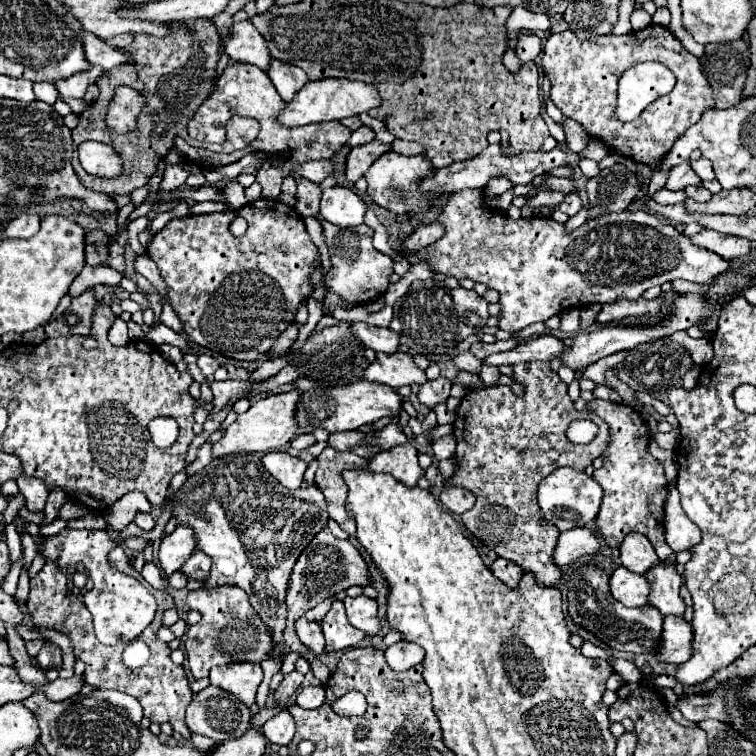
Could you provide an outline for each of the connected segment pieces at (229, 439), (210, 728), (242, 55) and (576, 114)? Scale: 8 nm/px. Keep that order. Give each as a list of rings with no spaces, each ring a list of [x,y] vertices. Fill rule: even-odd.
[[[291,390],[283,394],[271,394],[257,400],[247,412],[239,414],[237,420],[227,428],[227,434],[213,444],[213,456],[227,456],[231,452],[271,452],[289,444],[297,432],[297,404],[301,400],[301,390]]]
[[[207,686],[205,690],[201,690],[199,694],[193,696],[191,704],[187,706],[185,722],[191,732],[209,736],[217,742],[225,742],[225,740],[243,736],[243,732],[251,726],[251,716],[249,716],[249,708],[245,704],[241,704],[233,694],[229,694],[217,686]]]
[[[245,20],[245,22],[235,22],[231,26],[231,32],[223,38],[223,46],[227,48],[227,56],[233,62],[247,62],[255,64],[263,70],[269,68],[269,52],[265,46],[265,38],[257,32],[257,28]]]
[[[647,26],[639,32],[629,32],[625,36],[595,36],[591,40],[579,40],[571,30],[561,34],[551,34],[543,50],[543,72],[551,82],[551,102],[567,116],[583,124],[587,134],[597,136],[609,148],[631,156],[635,162],[649,164],[657,170],[657,164],[669,154],[675,140],[693,126],[703,110],[715,106],[713,88],[701,72],[701,62],[665,28]],[[655,60],[673,70],[677,84],[667,94],[649,104],[639,118],[633,122],[619,122],[613,116],[617,98],[617,80],[625,68],[635,62]]]

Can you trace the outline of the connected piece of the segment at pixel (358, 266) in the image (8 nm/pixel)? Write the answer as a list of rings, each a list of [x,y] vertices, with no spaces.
[[[323,222],[323,230],[331,254],[331,270],[325,278],[327,290],[343,296],[349,306],[367,304],[371,300],[381,298],[389,286],[393,258],[373,248],[373,228],[367,224],[359,224],[355,228],[339,228],[335,224]]]

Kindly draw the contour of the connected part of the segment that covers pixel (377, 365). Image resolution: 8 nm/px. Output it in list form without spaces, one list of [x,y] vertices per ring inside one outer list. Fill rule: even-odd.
[[[395,352],[395,354],[377,354],[375,362],[367,366],[363,378],[387,384],[397,390],[403,384],[423,384],[427,376],[423,370],[415,366],[413,358],[407,352]]]

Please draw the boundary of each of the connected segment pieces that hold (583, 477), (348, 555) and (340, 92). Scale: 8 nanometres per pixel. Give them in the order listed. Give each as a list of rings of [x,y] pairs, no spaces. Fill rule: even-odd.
[[[557,468],[555,472],[551,472],[547,478],[541,480],[539,484],[539,506],[543,510],[545,520],[553,522],[561,532],[569,530],[569,528],[577,528],[577,526],[585,526],[591,520],[595,520],[599,506],[601,506],[601,498],[603,498],[603,490],[601,486],[587,476],[585,472],[577,472],[573,468]]]
[[[323,528],[317,532],[317,536],[309,542],[305,552],[297,558],[293,566],[293,576],[291,576],[291,586],[287,590],[287,628],[284,630],[285,649],[283,654],[299,652],[304,654],[304,658],[309,662],[314,676],[325,686],[330,678],[330,671],[326,665],[321,663],[314,653],[310,651],[298,638],[295,632],[295,620],[303,616],[305,610],[317,606],[319,602],[331,598],[333,594],[357,584],[363,586],[369,582],[367,574],[367,564],[363,562],[359,550],[349,542],[349,540],[339,540],[337,536],[331,534],[329,528]]]
[[[325,78],[325,80],[311,80],[297,92],[297,96],[285,104],[285,108],[277,114],[277,122],[281,126],[293,128],[293,126],[305,126],[311,122],[325,122],[325,120],[341,120],[347,116],[357,116],[361,112],[367,112],[371,108],[377,108],[381,104],[381,96],[375,86],[369,86],[365,82],[347,80],[347,78]]]

